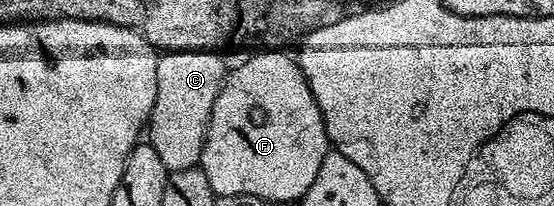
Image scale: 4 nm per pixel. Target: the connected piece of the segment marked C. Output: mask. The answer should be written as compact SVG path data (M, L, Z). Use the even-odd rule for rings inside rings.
M215 49L208 50L192 50L192 51L170 51L168 53L161 53L158 57L158 93L154 95L154 108L148 117L148 124L146 127L146 141L154 148L154 152L158 152L158 156L162 159L162 164L169 172L174 170L181 170L182 168L190 168L197 165L202 156L202 148L204 147L204 137L208 134L208 121L212 115L214 108L214 100L218 100L218 92L222 88L224 79L228 77L230 69L229 63L224 63L224 58Z

